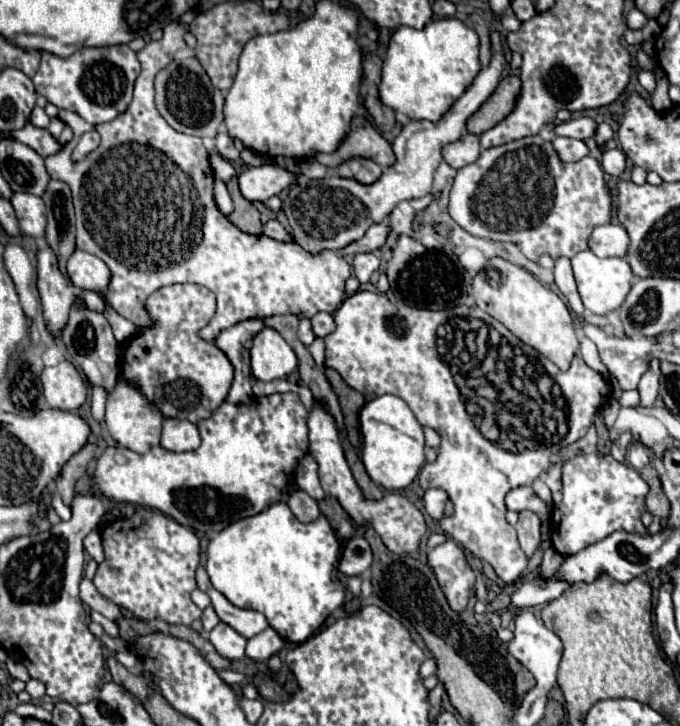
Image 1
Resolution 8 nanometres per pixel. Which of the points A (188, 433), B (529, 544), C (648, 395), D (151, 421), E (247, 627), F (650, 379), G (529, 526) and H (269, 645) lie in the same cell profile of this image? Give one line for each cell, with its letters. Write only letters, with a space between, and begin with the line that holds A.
A
B G
C F
D
E
H

